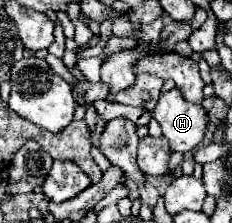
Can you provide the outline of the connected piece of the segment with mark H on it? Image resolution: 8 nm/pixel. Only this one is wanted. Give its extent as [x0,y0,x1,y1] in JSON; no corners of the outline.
[154,87,208,153]

